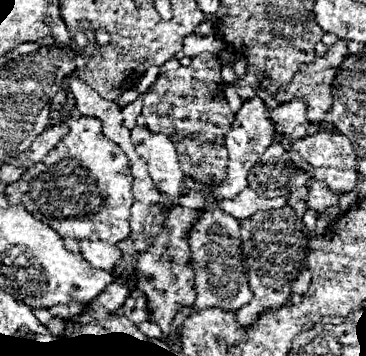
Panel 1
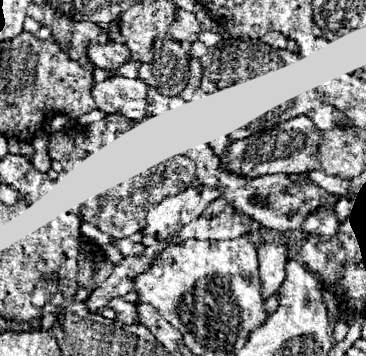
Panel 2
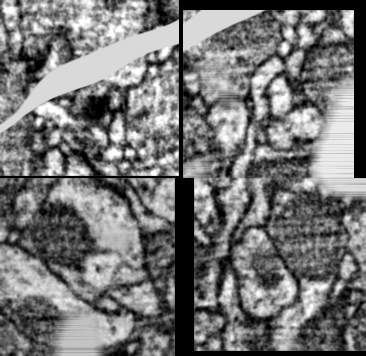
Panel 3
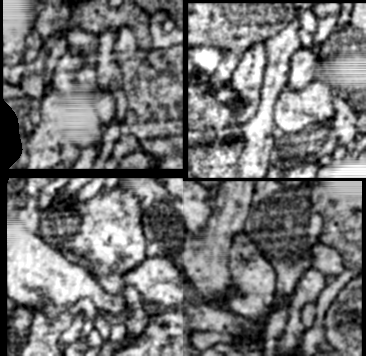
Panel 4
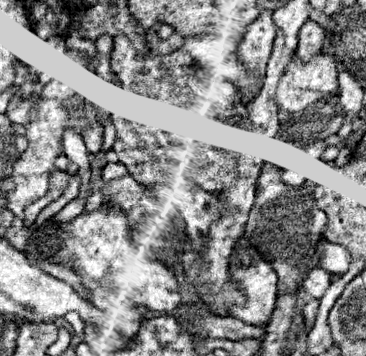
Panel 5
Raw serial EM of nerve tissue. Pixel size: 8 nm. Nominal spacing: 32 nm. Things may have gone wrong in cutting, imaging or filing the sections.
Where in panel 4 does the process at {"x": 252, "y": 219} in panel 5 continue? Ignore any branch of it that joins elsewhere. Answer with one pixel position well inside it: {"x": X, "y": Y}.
{"x": 284, "y": 233}

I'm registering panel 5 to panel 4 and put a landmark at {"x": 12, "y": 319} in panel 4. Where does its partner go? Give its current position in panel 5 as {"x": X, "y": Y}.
{"x": 0, "y": 332}

